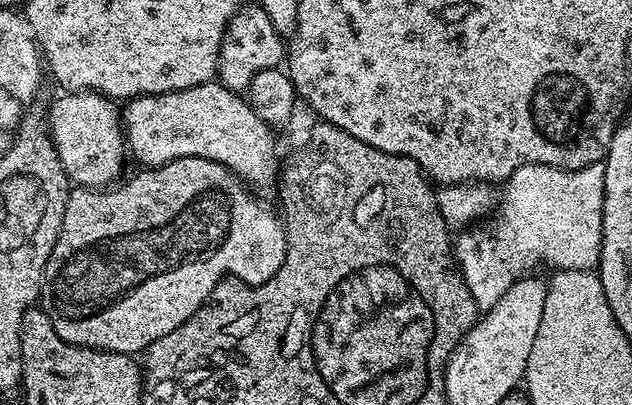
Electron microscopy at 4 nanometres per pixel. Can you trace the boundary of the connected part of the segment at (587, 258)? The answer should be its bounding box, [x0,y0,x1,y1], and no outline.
[452,161,602,311]

